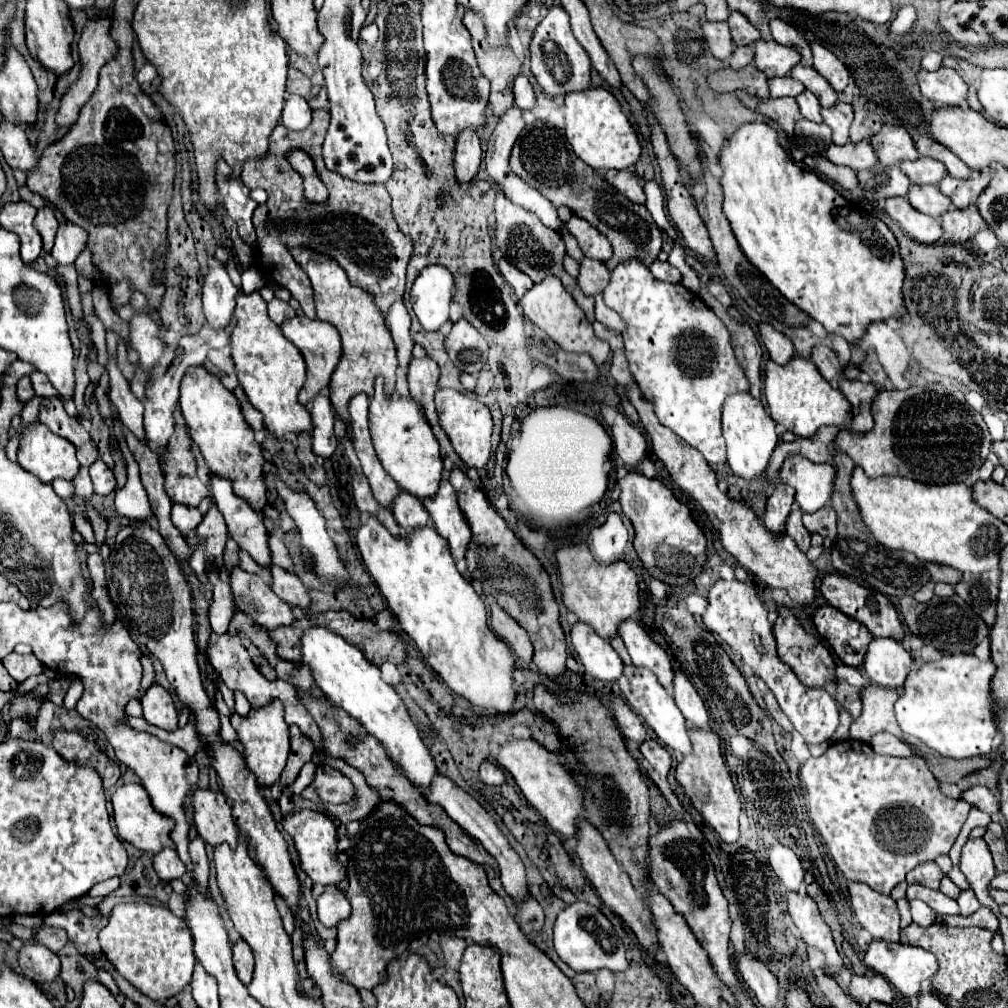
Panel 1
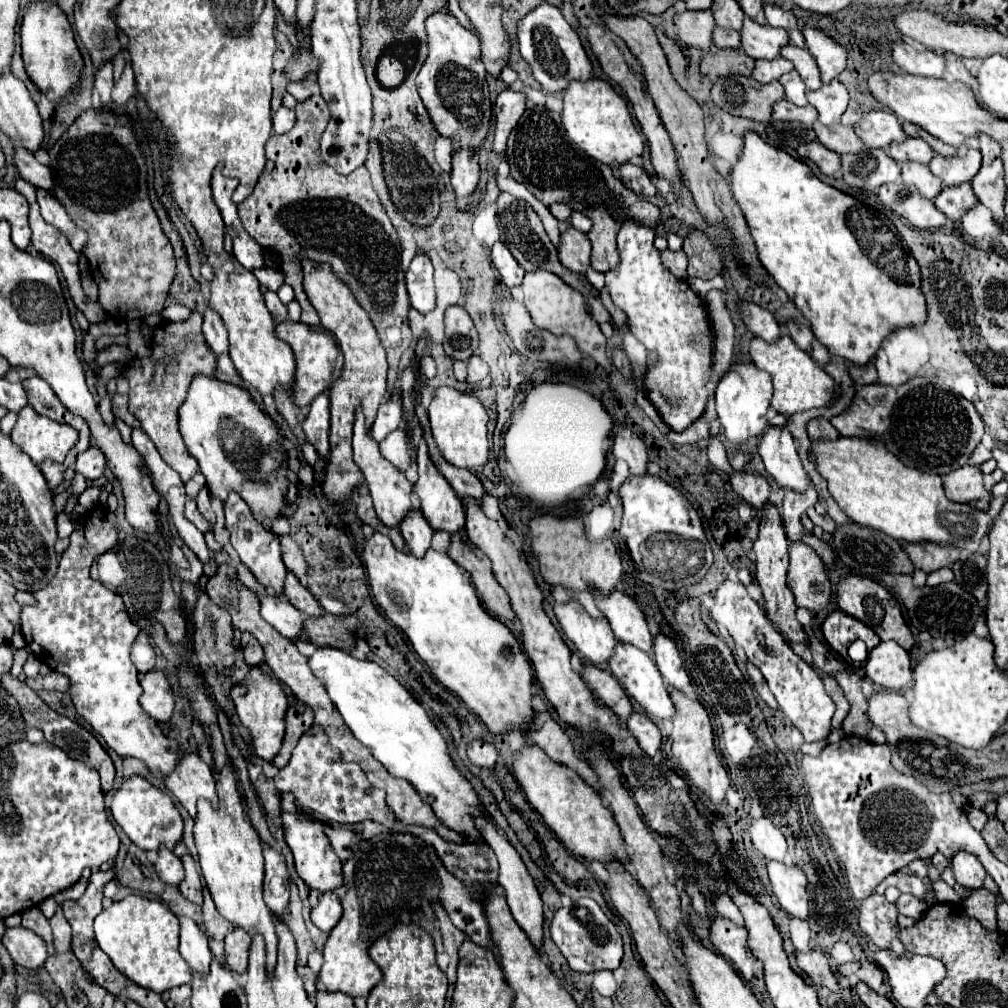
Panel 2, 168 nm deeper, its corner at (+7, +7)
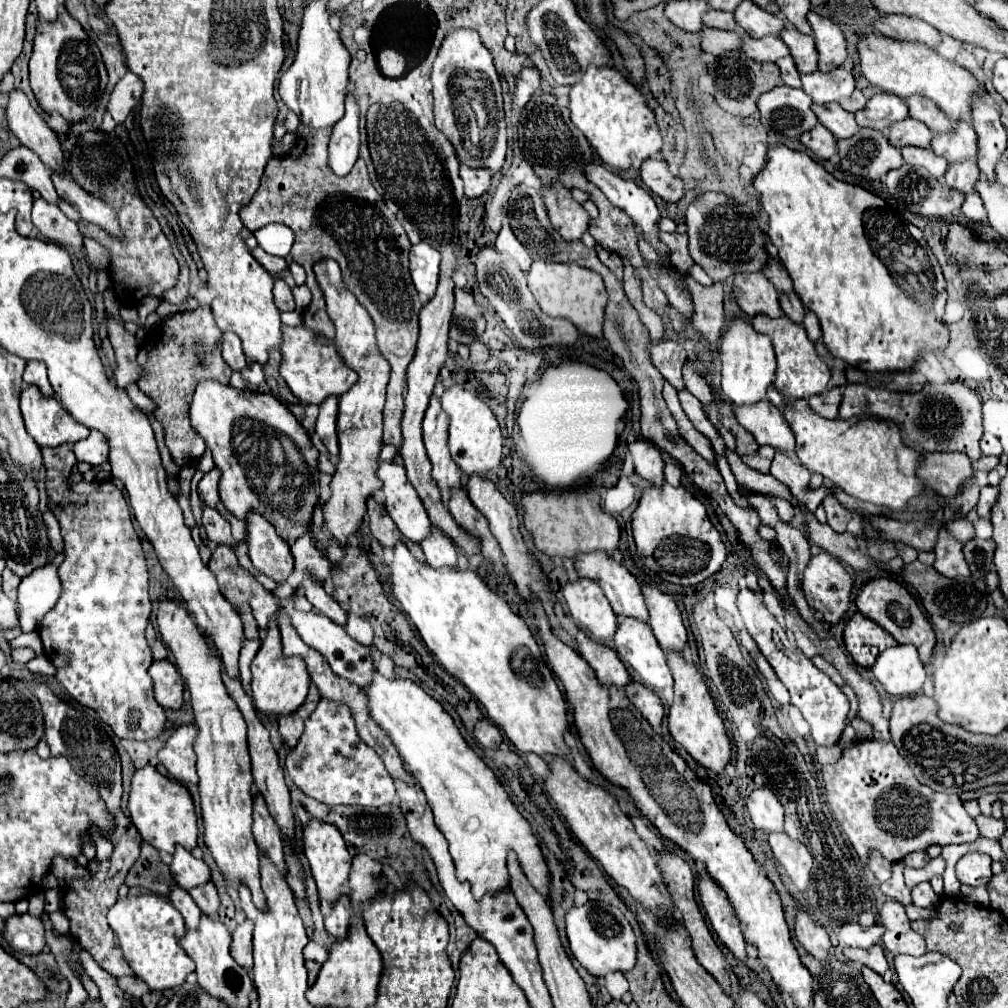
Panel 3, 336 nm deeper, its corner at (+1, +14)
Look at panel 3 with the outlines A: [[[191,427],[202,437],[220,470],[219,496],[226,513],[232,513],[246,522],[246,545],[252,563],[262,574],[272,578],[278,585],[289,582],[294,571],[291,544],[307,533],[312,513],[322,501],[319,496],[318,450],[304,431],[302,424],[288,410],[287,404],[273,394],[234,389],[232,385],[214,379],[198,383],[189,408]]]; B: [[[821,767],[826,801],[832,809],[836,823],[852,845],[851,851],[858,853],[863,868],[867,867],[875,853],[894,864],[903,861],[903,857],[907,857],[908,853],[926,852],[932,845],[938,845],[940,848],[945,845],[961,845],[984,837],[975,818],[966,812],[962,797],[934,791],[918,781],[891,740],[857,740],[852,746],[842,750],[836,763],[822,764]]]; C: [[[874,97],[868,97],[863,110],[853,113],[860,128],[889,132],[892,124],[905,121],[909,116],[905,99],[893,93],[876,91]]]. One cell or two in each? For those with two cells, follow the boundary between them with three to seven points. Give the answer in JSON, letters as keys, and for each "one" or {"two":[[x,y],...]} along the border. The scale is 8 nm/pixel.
{"A":{"two":[[245,519],[245,516],[252,509],[255,510],[290,544]]},"B":"one","C":"one"}

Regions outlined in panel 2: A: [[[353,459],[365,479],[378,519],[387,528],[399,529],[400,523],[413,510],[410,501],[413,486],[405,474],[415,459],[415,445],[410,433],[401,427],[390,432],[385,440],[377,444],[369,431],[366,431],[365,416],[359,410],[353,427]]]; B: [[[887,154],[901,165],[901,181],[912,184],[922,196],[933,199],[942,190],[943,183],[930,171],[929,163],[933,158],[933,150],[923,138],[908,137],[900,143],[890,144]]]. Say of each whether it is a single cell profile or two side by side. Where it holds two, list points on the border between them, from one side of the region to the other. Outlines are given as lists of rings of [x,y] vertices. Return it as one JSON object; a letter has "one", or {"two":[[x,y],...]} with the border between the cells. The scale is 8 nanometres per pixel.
{"A":{"two":[[379,444],[379,453],[404,472]]},"B":{"two":[[900,164],[903,161],[920,161],[928,165]]}}

